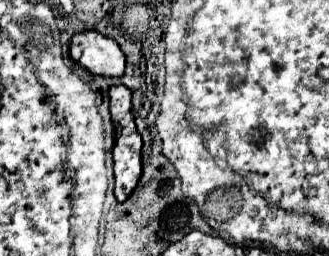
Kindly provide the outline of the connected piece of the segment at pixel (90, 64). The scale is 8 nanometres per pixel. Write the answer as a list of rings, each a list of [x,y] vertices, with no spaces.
[[[90,30],[76,34],[72,38],[72,44],[78,44],[82,48],[82,58],[78,64],[90,74],[116,78],[124,74],[124,54],[114,40]]]

